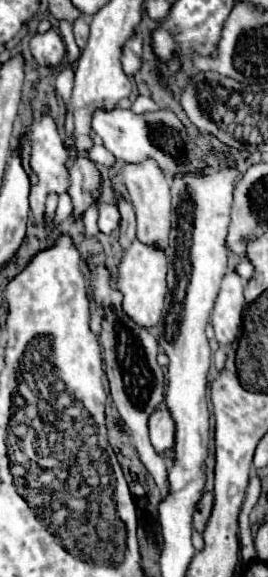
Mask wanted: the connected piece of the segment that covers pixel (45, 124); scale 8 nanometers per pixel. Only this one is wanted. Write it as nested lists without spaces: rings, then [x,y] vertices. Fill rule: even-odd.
[[[46,108],[38,120],[32,122],[30,126],[30,142],[32,142],[32,152],[30,152],[30,170],[38,176],[38,184],[30,188],[30,220],[32,224],[38,224],[44,216],[44,204],[50,192],[62,194],[68,188],[68,174],[66,174],[66,150],[64,144],[58,136],[58,126],[52,116],[48,116],[50,110]]]

